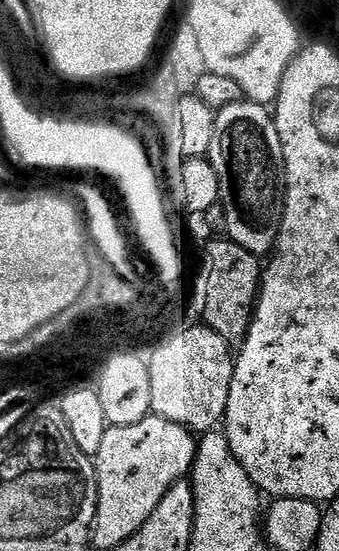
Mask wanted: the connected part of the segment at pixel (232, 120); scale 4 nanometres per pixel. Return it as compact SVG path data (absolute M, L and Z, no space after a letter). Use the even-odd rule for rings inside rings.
M247 99L219 110L207 159L214 167L214 175L218 175L219 203L225 208L227 236L250 253L271 254L276 247L276 236L280 234L285 191L282 139L278 139L273 114L265 106ZM228 171L232 171L234 177L230 183L238 181L242 197L228 193Z

